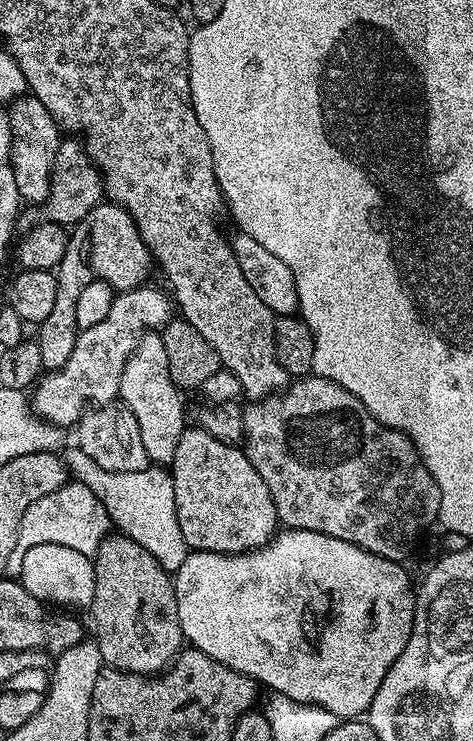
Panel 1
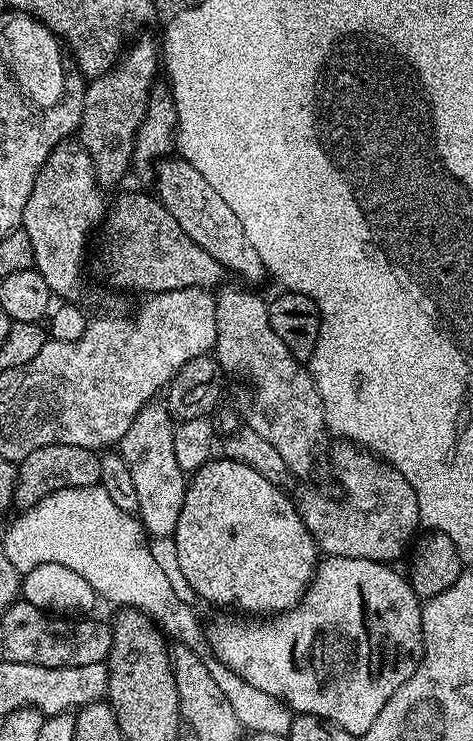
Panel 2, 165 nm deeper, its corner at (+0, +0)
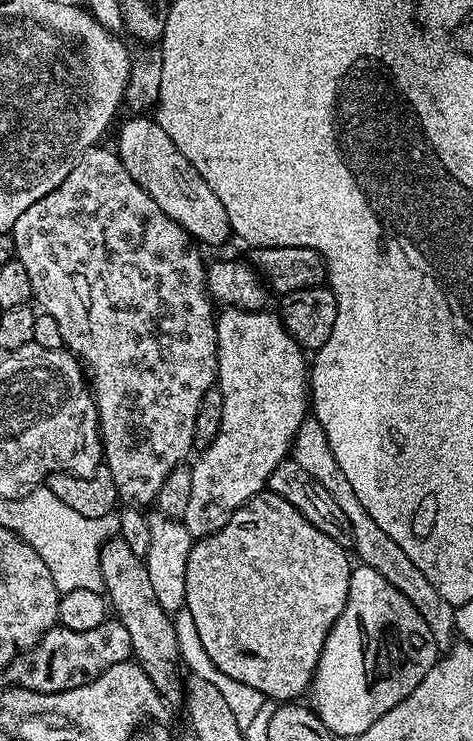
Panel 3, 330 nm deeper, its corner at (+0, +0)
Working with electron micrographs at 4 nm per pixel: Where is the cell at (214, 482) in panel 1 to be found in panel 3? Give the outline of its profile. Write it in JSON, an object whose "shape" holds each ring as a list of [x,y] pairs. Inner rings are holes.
{"shape":[[[267,490],[260,492],[248,503],[233,512],[226,526],[219,528],[217,532],[211,532],[209,536],[201,536],[193,543],[190,550],[190,558],[186,558],[186,594],[184,607],[188,608],[191,617],[194,618],[195,627],[199,637],[206,648],[208,655],[219,671],[227,677],[234,678],[235,682],[244,682],[254,689],[260,690],[265,698],[279,702],[296,702],[300,695],[307,693],[312,687],[312,675],[316,672],[318,658],[322,654],[322,646],[342,610],[346,606],[346,594],[350,590],[350,574],[354,567],[350,559],[349,549],[343,548],[334,538],[322,534],[318,526],[314,526],[290,502],[286,502],[280,496]]]}

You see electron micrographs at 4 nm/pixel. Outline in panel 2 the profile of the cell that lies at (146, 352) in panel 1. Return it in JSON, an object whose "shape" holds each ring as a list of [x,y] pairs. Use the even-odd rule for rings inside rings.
{"shape":[[[149,402],[142,411],[136,415],[134,422],[130,422],[130,430],[121,438],[118,453],[129,468],[131,481],[135,485],[138,496],[136,512],[138,519],[149,537],[171,537],[178,526],[178,514],[182,514],[182,502],[186,487],[186,473],[178,466],[174,459],[174,417],[163,403]]]}

